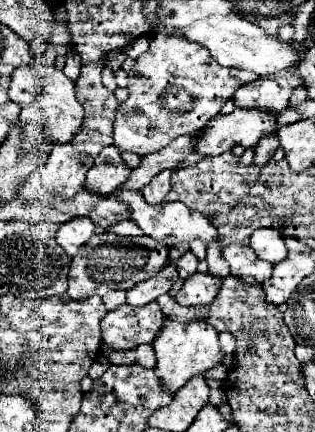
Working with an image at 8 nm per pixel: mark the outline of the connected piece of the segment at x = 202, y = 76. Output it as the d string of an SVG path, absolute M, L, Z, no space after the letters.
M157 29L151 37L149 51L143 53L135 61L133 69L129 71L129 85L127 85L129 99L125 103L121 103L117 117L115 117L115 131L113 131L115 147L121 151L137 153L137 155L155 153L155 151L163 149L165 145L169 145L179 135L191 135L193 131L203 129L203 125L211 117L219 115L221 107L233 97L233 93L241 85L247 85L255 79L259 79L259 75L255 75L253 71L221 67L219 63L215 63L215 59L211 59L211 53L203 45L185 39L179 31Z

